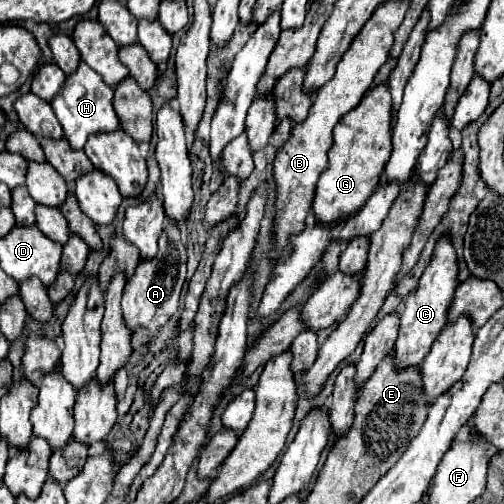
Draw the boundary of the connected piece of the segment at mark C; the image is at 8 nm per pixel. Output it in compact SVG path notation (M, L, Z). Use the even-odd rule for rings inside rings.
M442 236L434 248L434 256L420 278L420 284L412 296L406 298L404 310L400 316L400 334L394 348L396 366L414 366L424 360L438 332L446 326L446 310L450 310L454 292L458 288L458 256L454 252L454 244L450 244L450 236Z

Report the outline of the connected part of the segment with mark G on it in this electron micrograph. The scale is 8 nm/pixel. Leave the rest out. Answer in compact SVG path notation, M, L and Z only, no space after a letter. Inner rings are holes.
M382 82L374 86L362 102L334 128L334 146L328 152L330 166L322 172L312 208L316 212L316 220L328 224L342 216L356 214L366 200L370 198L374 186L380 182L386 160L392 152L392 96L390 86Z

